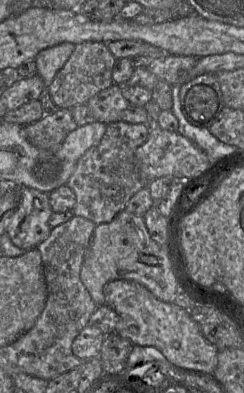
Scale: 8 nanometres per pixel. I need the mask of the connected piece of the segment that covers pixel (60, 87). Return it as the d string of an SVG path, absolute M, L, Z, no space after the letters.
M82 42L75 48L64 66L56 73L47 88L53 102L58 108L72 108L87 101L100 91L114 84L112 70L116 58L104 42Z

